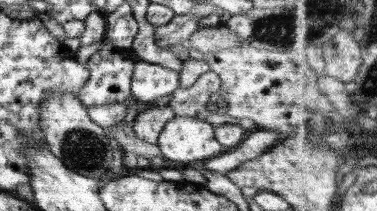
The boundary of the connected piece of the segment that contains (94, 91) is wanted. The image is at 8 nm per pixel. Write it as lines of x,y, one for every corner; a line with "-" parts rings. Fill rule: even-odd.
103,41
100,49
87,61
88,81
80,88
79,98
86,107
111,103
127,103
131,95
131,78
135,63
132,61
133,49
117,48
110,41

